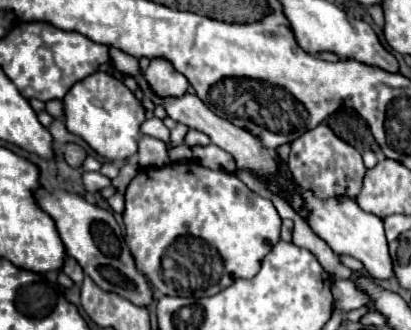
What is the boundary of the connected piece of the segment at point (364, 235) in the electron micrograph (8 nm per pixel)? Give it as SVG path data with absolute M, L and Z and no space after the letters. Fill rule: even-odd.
M297 187L297 191L305 199L305 207L309 211L309 217L307 217L309 227L337 255L351 255L351 257L359 259L373 279L391 279L393 277L393 259L389 255L383 221L379 217L361 211L353 199L341 199L341 203L333 203L333 199L329 199L329 203L321 203L321 199L313 199L313 195L309 195L309 191L301 191L299 187Z

